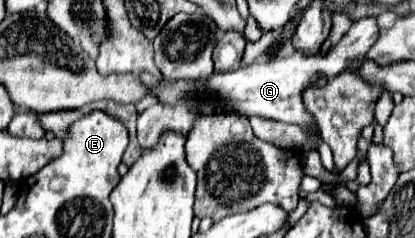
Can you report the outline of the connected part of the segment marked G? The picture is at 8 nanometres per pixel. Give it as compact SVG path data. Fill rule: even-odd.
M363 18L359 22L353 22L349 32L327 54L309 54L307 56L307 54L295 52L295 50L289 52L289 48L287 48L287 52L283 52L283 56L279 56L275 60L259 58L255 64L251 64L247 68L239 68L235 72L227 72L227 74L213 74L207 80L207 84L211 84L211 90L215 90L219 104L235 104L235 108L239 108L239 112L243 112L243 116L261 116L261 118L269 118L269 120L277 120L277 122L285 122L285 124L297 124L313 138L319 134L319 128L303 104L303 92L307 88L315 86L315 82L319 78L329 80L333 76L341 74L343 70L347 70L355 60L363 58L369 52L369 48L375 44L377 36L379 36L377 20Z

